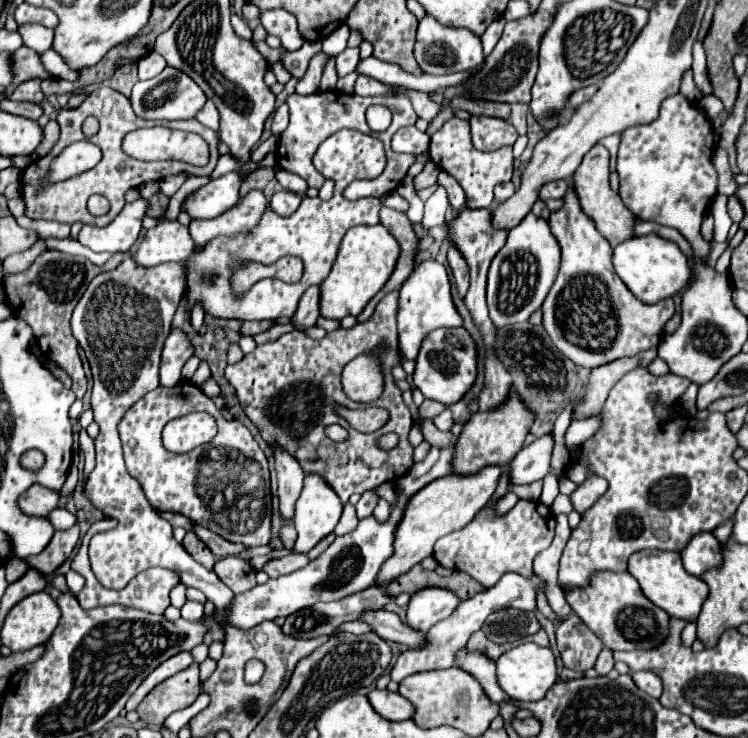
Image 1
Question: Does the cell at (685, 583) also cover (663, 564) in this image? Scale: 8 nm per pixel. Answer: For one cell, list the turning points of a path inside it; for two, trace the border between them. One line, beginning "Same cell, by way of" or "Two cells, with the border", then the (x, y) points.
Same cell, by way of (669, 580)

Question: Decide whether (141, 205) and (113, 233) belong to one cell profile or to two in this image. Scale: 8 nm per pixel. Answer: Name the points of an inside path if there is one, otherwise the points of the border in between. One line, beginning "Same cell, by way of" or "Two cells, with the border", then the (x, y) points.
Same cell, by way of (128, 218)

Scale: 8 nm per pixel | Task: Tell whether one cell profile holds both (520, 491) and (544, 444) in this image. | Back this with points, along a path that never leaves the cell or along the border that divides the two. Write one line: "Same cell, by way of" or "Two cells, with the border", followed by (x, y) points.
Two cells, with the border (513, 485), (528, 485), (538, 480), (542, 481)

